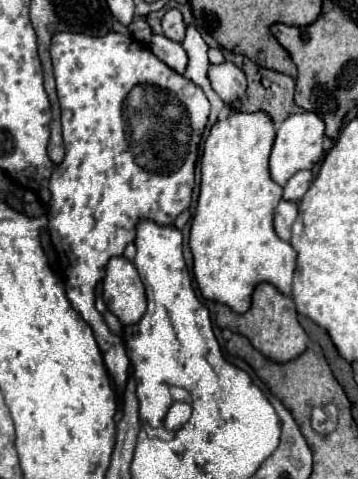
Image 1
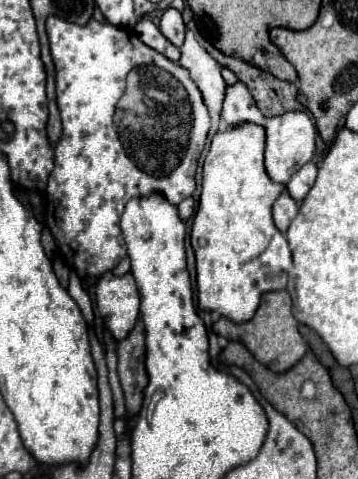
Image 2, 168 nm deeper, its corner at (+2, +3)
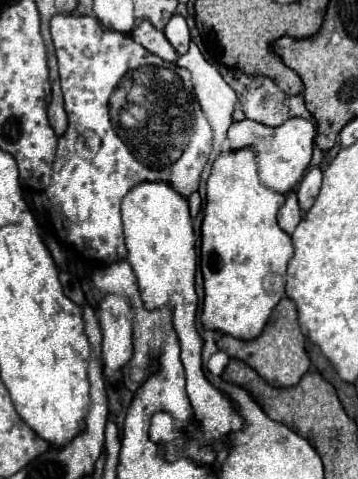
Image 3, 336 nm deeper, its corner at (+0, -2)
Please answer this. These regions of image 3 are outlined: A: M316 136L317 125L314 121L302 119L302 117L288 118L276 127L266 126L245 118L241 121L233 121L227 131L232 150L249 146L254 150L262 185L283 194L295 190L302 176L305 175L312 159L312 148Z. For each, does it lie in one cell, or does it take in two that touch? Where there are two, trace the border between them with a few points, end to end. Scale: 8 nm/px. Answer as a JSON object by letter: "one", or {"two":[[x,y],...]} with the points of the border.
{"A":"one"}

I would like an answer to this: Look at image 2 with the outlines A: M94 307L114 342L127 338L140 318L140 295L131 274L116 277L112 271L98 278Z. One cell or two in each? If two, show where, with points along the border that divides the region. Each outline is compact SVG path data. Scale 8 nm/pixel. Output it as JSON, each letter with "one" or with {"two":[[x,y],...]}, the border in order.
{"A":"one"}

